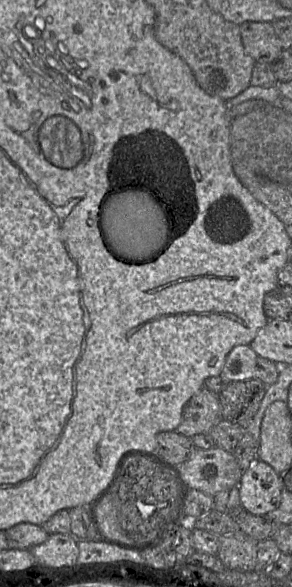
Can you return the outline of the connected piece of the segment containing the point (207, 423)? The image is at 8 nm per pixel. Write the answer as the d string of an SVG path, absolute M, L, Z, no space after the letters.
M203 387L185 406L181 422L176 431L191 439L191 437L194 437L197 434L209 433L222 419L219 394Z

